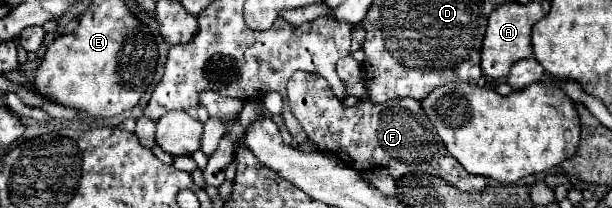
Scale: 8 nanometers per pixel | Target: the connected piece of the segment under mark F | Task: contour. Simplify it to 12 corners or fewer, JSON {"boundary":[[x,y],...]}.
{"boundary":[[298,71],[288,101],[310,141],[356,171],[384,167],[482,191],[416,99],[344,107]]}

